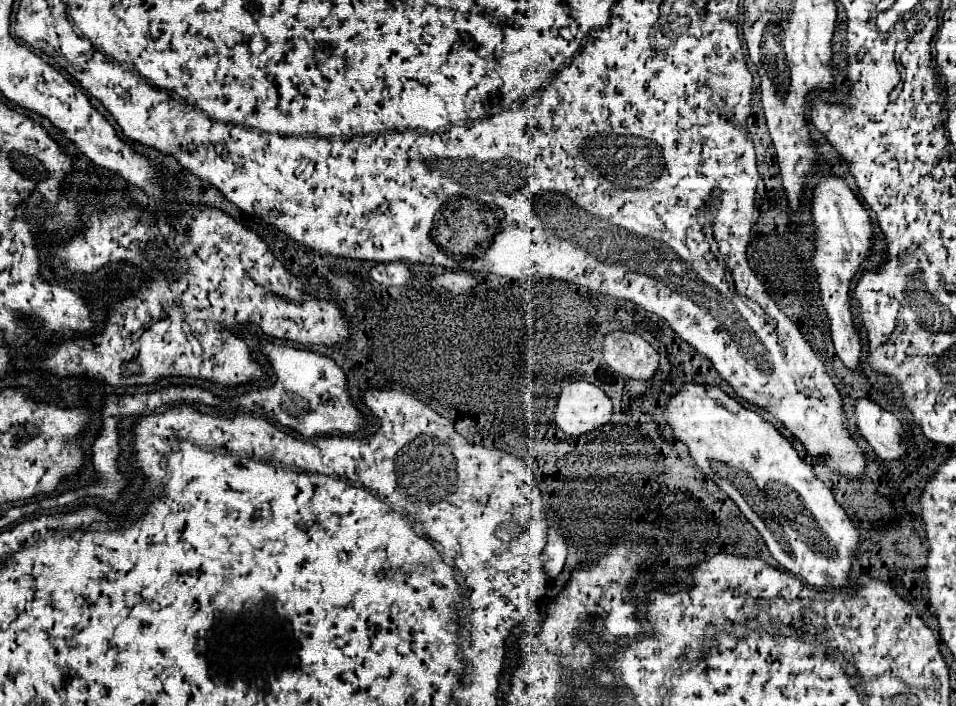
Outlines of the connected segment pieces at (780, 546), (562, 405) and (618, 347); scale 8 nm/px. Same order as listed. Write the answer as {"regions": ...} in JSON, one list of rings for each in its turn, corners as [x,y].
{"regions":[[[[696,383],[682,385],[680,393],[668,401],[664,415],[672,425],[676,439],[688,445],[692,459],[698,463],[704,475],[708,475],[758,529],[770,555],[784,571],[802,577],[812,587],[850,587],[850,571],[860,547],[858,529],[838,505],[832,491],[814,475],[812,467],[798,457],[796,449],[778,433],[774,425],[766,423],[756,411],[744,409],[720,387]]],[[[578,381],[562,387],[560,397],[556,399],[554,419],[566,435],[582,437],[610,425],[612,413],[614,405],[600,387]]],[[[622,331],[606,335],[604,359],[614,373],[640,381],[652,379],[660,365],[660,357],[648,341],[636,333]]]]}

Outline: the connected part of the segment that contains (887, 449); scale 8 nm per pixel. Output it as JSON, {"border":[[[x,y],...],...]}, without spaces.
{"border":[[[860,399],[856,403],[856,423],[880,459],[894,461],[906,455],[908,449],[902,445],[906,431],[894,413],[880,409],[870,399]]]}

